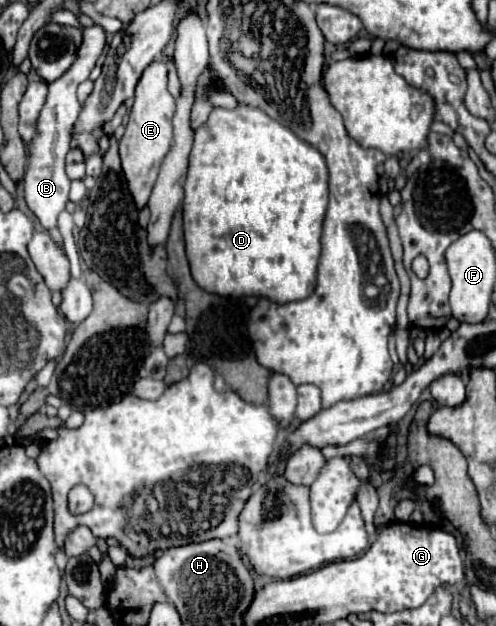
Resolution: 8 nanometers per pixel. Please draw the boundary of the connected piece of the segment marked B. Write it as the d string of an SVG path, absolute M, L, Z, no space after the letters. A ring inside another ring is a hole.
M94 24L84 30L84 42L78 50L78 60L72 64L72 68L60 76L56 82L48 84L48 94L46 102L40 110L38 122L36 122L36 136L28 144L28 166L26 166L26 176L24 176L24 198L28 202L28 208L36 214L40 224L48 228L50 236L62 244L62 236L56 226L58 214L64 210L68 202L68 192L70 192L70 178L66 176L64 170L64 160L70 150L70 128L74 126L74 120L78 118L80 112L80 102L76 98L76 86L84 80L88 80L90 70L94 68L98 56L102 54L106 44L106 30L100 24Z

